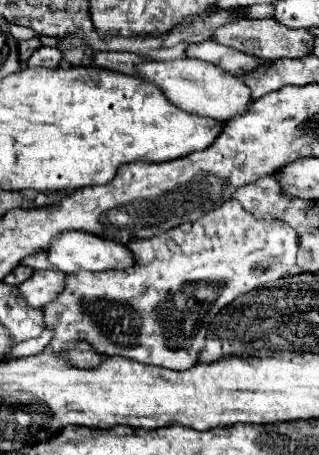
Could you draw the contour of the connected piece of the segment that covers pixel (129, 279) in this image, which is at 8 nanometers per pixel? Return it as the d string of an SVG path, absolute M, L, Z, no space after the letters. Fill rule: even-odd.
M236 199L226 201L198 221L178 225L154 237L134 238L127 247L134 255L132 267L124 271L80 271L80 275L66 275L64 291L52 303L42 307L46 327L54 331L50 343L52 351L62 351L70 341L88 341L106 355L120 355L172 371L186 371L198 363L198 353L204 349L208 327L220 309L256 287L286 277L296 265L296 231L280 221L264 223L252 219Z

